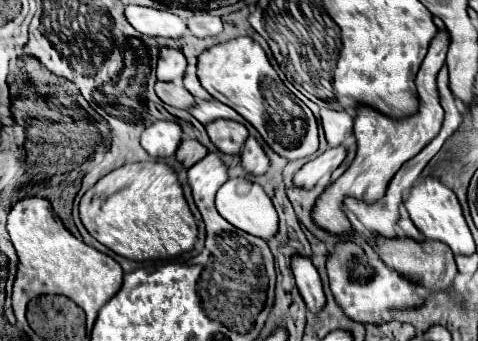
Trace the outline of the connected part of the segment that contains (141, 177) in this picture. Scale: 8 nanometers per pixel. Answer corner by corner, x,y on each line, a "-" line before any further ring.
152,161
128,163
104,175
80,199
80,219
94,239
134,261
166,259
190,251
198,233
174,169

